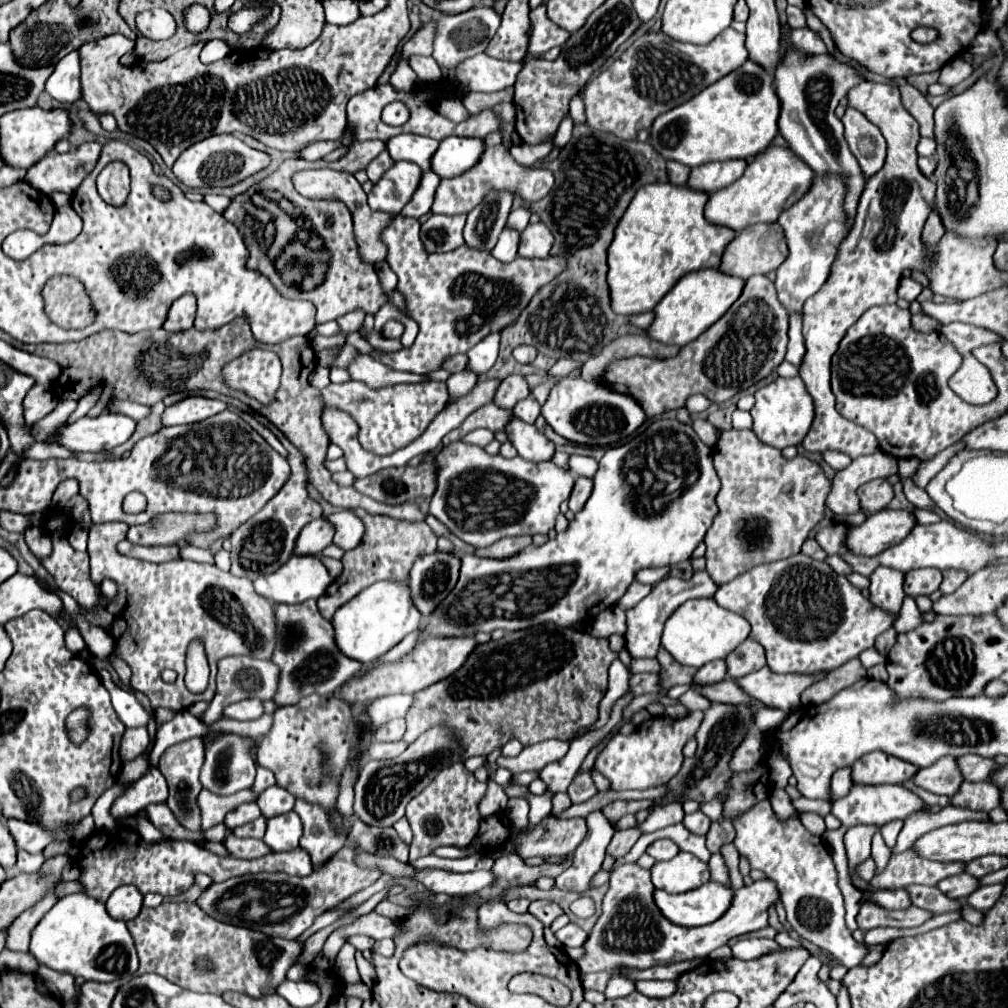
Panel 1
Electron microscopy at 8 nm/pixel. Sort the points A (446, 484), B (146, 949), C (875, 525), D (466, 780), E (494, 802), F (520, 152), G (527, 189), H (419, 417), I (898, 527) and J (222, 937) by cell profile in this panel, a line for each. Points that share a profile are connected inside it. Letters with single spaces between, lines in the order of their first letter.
A
B J
C I
D
E
F
G
H

